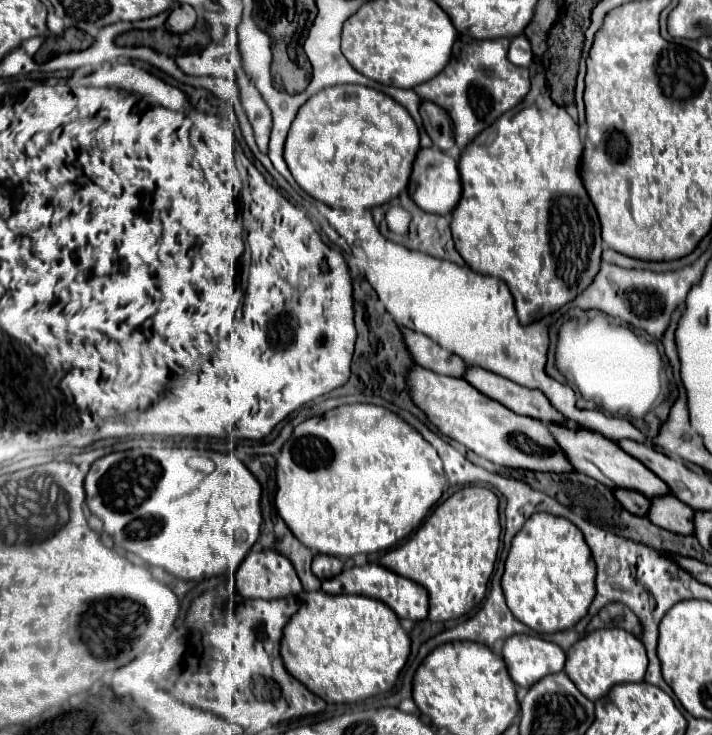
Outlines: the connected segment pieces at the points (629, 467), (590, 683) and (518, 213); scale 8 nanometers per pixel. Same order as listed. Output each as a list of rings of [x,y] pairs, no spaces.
[[[551,424],[549,428],[551,428],[553,438],[567,452],[567,456],[569,456],[571,464],[575,466],[575,470],[599,480],[601,484],[609,486],[611,490],[617,490],[617,488],[637,490],[647,498],[667,496],[667,492],[671,492],[667,488],[667,484],[663,484],[663,480],[659,480],[659,476],[655,476],[647,466],[643,466],[639,460],[635,460],[633,456],[623,452],[613,440],[601,436],[599,432],[593,432],[593,430],[569,430],[569,428],[561,428],[561,426],[555,426],[555,424]]]
[[[603,628],[587,634],[587,638],[575,642],[567,652],[565,674],[589,700],[603,698],[613,686],[627,682],[643,682],[647,670],[647,654],[643,642],[619,628]]]
[[[535,60],[529,68],[531,72],[531,92],[525,96],[525,100],[521,104],[517,104],[515,108],[511,108],[509,112],[505,112],[497,122],[493,122],[493,126],[489,126],[487,130],[483,130],[459,156],[459,172],[461,172],[461,182],[463,182],[463,196],[457,204],[457,208],[451,214],[451,232],[453,232],[453,240],[455,246],[459,250],[459,254],[463,256],[463,260],[467,262],[467,266],[479,274],[489,274],[495,278],[501,278],[513,298],[515,298],[515,310],[519,316],[521,324],[531,324],[541,320],[547,314],[557,312],[559,308],[563,308],[567,302],[575,300],[575,296],[579,296],[597,276],[599,266],[601,266],[601,252],[603,252],[603,240],[601,240],[601,224],[595,212],[595,206],[583,186],[581,180],[581,158],[583,158],[583,144],[579,138],[579,126],[573,122],[573,118],[565,112],[565,108],[557,106],[545,86],[545,70],[543,66]]]

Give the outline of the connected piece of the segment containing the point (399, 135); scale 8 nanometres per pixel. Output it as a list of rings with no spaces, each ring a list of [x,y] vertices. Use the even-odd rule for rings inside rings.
[[[347,84],[331,86],[311,96],[299,108],[285,142],[285,160],[295,182],[309,196],[333,208],[375,208],[397,198],[409,184],[417,152],[417,124],[399,102],[373,88]]]

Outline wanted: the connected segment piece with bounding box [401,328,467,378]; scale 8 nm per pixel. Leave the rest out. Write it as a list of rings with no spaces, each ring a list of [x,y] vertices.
[[[401,328],[401,332],[407,340],[407,348],[411,350],[411,354],[415,356],[415,362],[419,366],[439,372],[439,374],[445,374],[445,376],[453,376],[453,378],[465,376],[467,364],[459,356],[441,348],[439,344],[429,340],[425,334],[413,332],[409,328]]]

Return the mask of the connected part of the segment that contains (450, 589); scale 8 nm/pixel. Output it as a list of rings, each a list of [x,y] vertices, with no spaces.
[[[467,486],[439,504],[407,542],[383,554],[379,562],[427,588],[431,622],[453,620],[485,598],[499,550],[499,534],[499,498],[489,488]]]

